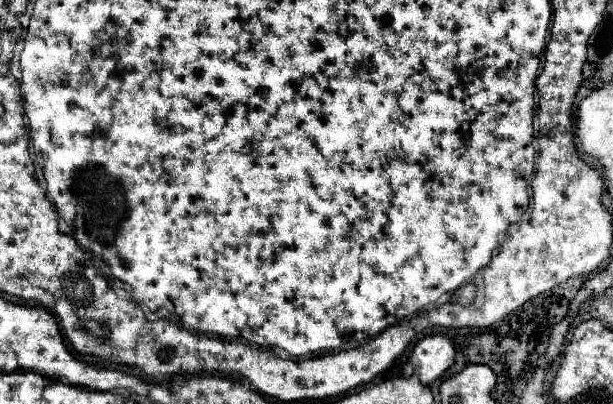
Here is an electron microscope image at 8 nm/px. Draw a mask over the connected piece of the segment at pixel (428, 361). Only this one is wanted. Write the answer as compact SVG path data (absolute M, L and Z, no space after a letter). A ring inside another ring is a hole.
M435 333L423 337L411 351L409 361L403 367L403 375L417 375L423 385L429 385L441 377L455 361L455 347L447 335Z

